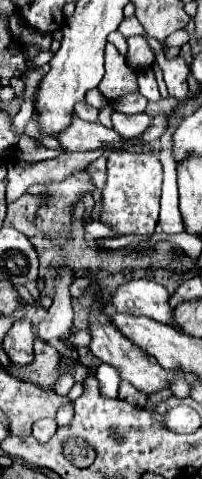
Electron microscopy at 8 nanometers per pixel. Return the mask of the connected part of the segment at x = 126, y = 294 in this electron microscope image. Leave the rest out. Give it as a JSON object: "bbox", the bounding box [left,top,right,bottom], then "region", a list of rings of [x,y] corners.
{"bbox":[109,278,179,328],"region":[[[143,278],[143,280],[131,280],[119,286],[115,298],[109,300],[109,304],[115,306],[117,312],[147,316],[161,324],[179,328],[173,320],[173,308],[169,306],[169,298],[171,294],[167,292],[165,286]]]}

